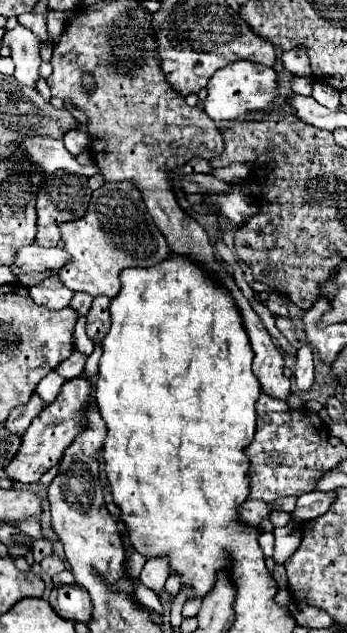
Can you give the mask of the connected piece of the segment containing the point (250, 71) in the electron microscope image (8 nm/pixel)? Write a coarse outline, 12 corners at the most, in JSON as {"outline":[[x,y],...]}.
{"outline":[[237,60],[207,86],[211,120],[237,120],[275,100],[277,74]]}

